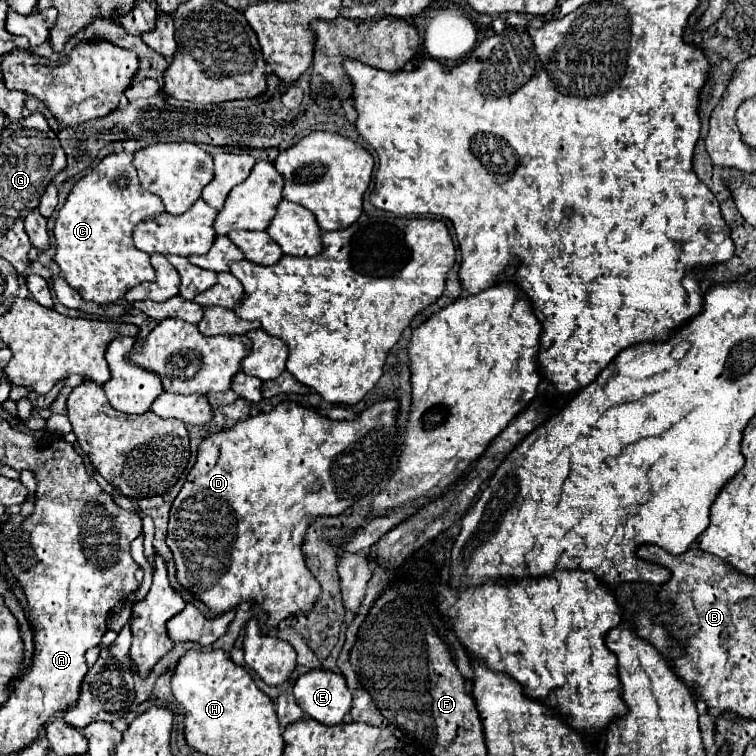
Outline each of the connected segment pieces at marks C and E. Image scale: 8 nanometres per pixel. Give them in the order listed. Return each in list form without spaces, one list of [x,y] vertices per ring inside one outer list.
[[[132,153],[106,155],[96,169],[72,187],[56,217],[54,259],[66,283],[76,289],[84,301],[108,305],[122,299],[130,287],[154,279],[150,255],[134,247],[132,229],[142,219],[150,219],[162,211],[162,199],[140,187],[132,167]]]
[[[310,669],[300,675],[294,683],[294,697],[308,717],[324,725],[342,723],[352,703],[346,679],[328,669]]]

